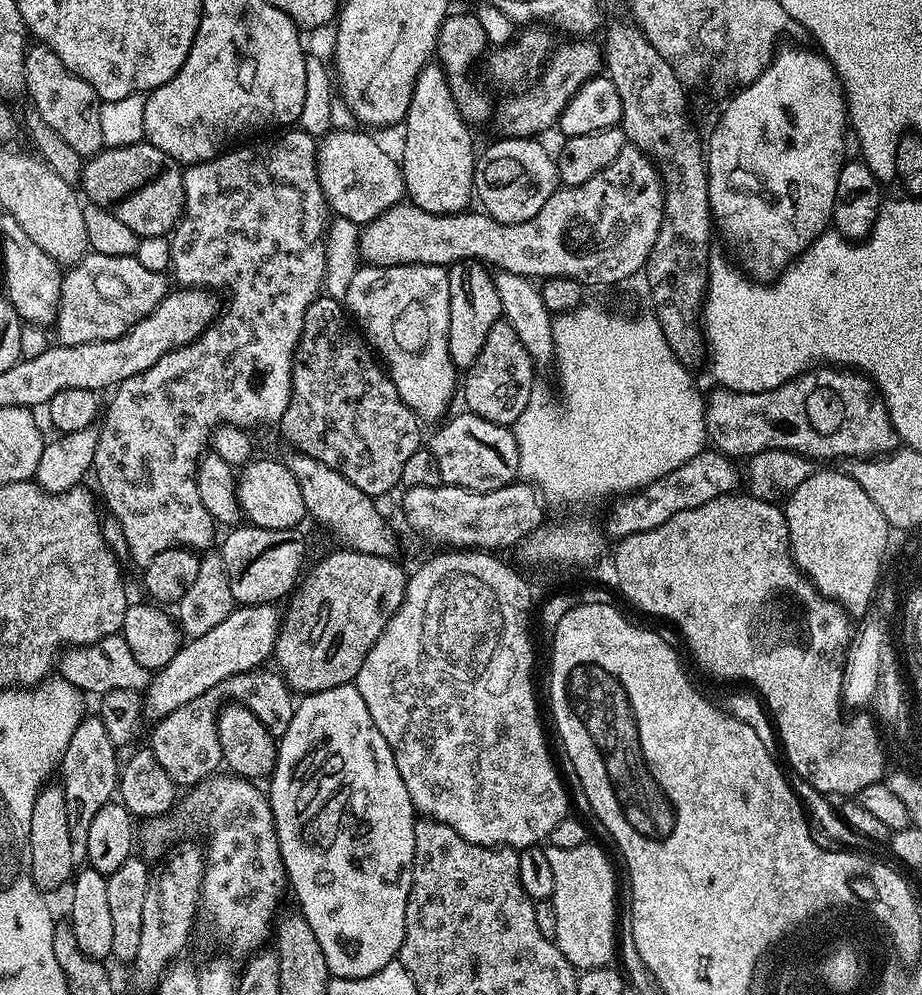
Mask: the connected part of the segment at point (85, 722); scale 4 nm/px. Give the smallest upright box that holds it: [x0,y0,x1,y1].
[58,714,118,866]

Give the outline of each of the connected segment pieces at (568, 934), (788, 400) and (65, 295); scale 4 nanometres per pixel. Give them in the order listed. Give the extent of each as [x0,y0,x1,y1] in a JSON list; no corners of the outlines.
[[544,842,618,970],[704,366,898,462],[56,251,169,344]]

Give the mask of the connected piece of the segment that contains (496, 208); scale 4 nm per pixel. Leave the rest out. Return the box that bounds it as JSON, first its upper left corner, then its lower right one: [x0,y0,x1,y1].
[474,138,558,224]

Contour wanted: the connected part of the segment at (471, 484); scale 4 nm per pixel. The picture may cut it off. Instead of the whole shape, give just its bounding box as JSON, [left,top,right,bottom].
[430,410,520,492]

